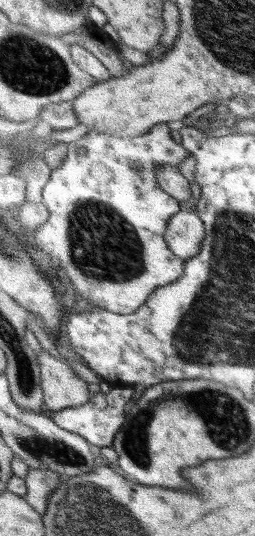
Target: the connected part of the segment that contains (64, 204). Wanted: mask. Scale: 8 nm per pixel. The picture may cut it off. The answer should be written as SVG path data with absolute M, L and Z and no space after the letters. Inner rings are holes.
M167 123L156 124L145 134L129 138L96 130L87 131L79 140L66 143L67 156L58 169L51 171L49 180L42 188L43 204L49 210L49 218L35 232L37 248L43 254L49 254L53 274L63 272L79 298L85 298L85 306L87 302L91 304L89 308L128 315L137 311L156 288L171 284L184 273L185 260L170 252L164 237L169 220L181 210L181 202L161 190L156 172L162 164L178 167L190 152L181 143L175 142L169 132ZM87 276L97 276L99 280L85 280Z

